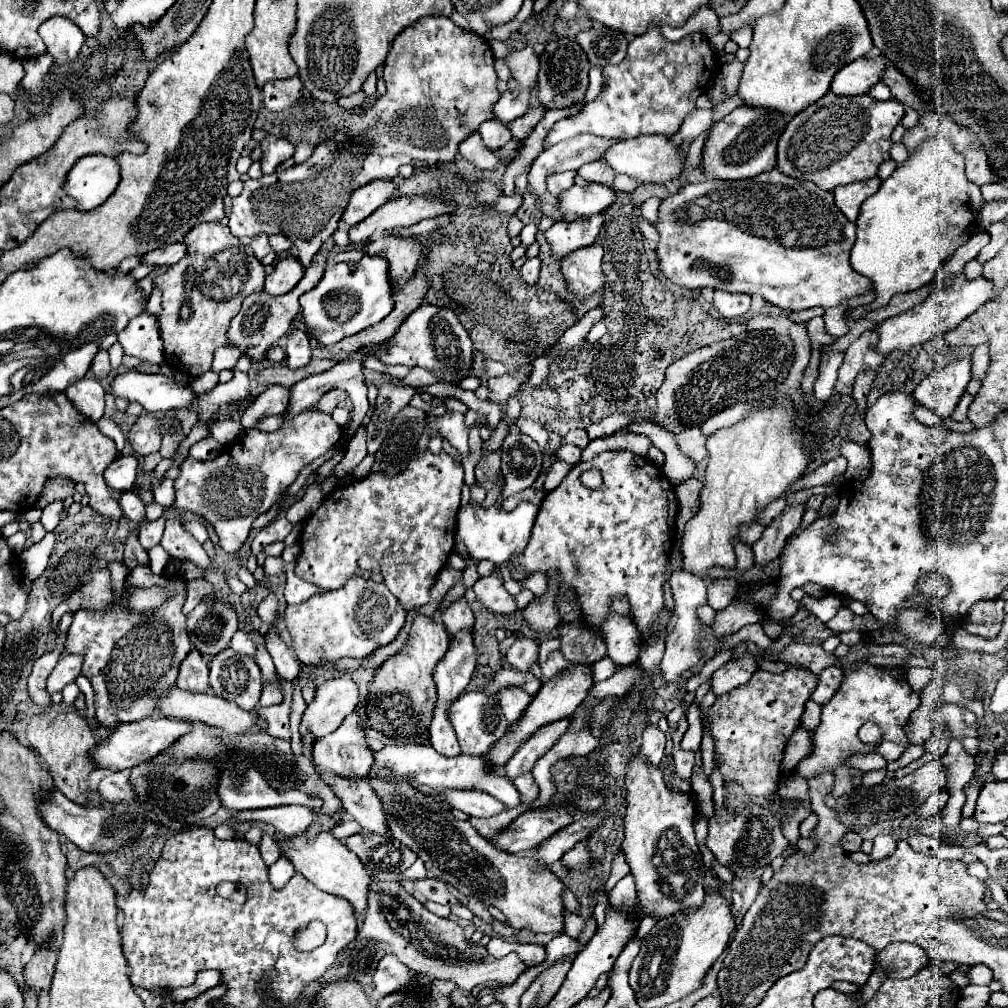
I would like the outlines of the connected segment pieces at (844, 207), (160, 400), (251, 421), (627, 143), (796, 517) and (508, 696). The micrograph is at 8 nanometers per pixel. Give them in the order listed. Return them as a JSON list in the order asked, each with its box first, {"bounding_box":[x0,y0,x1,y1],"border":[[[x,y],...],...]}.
[{"bounding_box":[834,176,882,222],"border":[[[878,176],[870,178],[870,180],[862,180],[862,182],[852,182],[846,186],[838,186],[834,190],[834,198],[836,198],[836,206],[844,212],[844,216],[850,222],[856,222],[858,212],[862,202],[872,196],[874,192],[878,192],[882,180],[878,180]]]},{"bounding_box":[112,372,196,412],"border":[[[124,372],[112,382],[112,394],[130,402],[140,402],[146,412],[188,408],[196,398],[190,384],[180,384],[164,374]]]},{"bounding_box":[242,386,290,430],"border":[[[268,386],[244,412],[242,412],[242,428],[252,430],[254,424],[272,414],[284,414],[286,404],[290,404],[290,388],[286,386]]]},{"bounding_box":[602,134,684,184],"border":[[[654,134],[654,136],[638,136],[638,138],[628,138],[612,148],[608,148],[602,158],[618,172],[626,174],[642,184],[666,184],[676,178],[680,178],[684,170],[684,154],[680,150],[680,144],[672,142],[670,136]]]},{"bounding_box":[752,504,804,564],"border":[[[804,504],[800,506],[786,506],[784,512],[772,520],[770,526],[764,528],[762,538],[752,544],[756,564],[768,564],[774,558],[780,556],[782,548],[786,546],[786,540],[792,536],[792,532],[800,526],[804,516]]]},{"bounding_box":[498,686,532,726],"border":[[[518,686],[502,688],[502,690],[498,692],[498,696],[500,696],[500,706],[502,706],[502,712],[504,712],[506,720],[508,720],[508,726],[516,724],[516,722],[522,718],[526,706],[528,706],[530,700],[532,700],[532,696],[528,696],[528,694],[526,694],[522,688],[518,688]]]}]

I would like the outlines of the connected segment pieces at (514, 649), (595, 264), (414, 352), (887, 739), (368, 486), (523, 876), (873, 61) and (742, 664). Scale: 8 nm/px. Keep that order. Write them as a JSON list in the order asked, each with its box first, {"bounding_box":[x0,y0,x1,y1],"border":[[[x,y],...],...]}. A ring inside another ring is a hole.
[{"bounding_box":[506,636,538,672],"border":[[[518,636],[506,654],[506,662],[516,670],[526,672],[534,660],[538,660],[538,638]]]},{"bounding_box":[562,244,606,298],"border":[[[590,244],[590,248],[578,248],[578,252],[570,252],[566,260],[562,260],[562,274],[568,282],[568,290],[580,298],[592,296],[606,282],[602,274],[602,246]]]},{"bounding_box":[376,304,474,386],"border":[[[422,304],[416,312],[412,312],[402,322],[396,336],[392,336],[390,342],[386,342],[386,344],[388,344],[388,352],[380,352],[376,356],[384,364],[398,362],[398,364],[404,364],[408,368],[420,366],[420,368],[426,368],[430,372],[438,372],[438,376],[442,376],[440,382],[454,384],[454,386],[458,386],[462,378],[470,376],[474,346],[472,346],[468,332],[460,324],[458,316],[450,308]]]},{"bounding_box":[796,662,920,778],"border":[[[856,662],[844,668],[844,682],[840,690],[826,706],[822,706],[822,716],[820,716],[822,722],[812,734],[814,750],[810,758],[798,764],[796,772],[804,778],[810,778],[822,768],[838,768],[850,754],[856,752],[878,752],[888,762],[896,760],[908,748],[904,724],[908,722],[912,710],[916,710],[918,706],[920,706],[920,694],[914,692],[906,680],[892,678],[892,674],[886,668],[870,666],[866,662]],[[868,720],[878,724],[882,730],[882,740],[872,748],[870,744],[864,744],[858,738],[858,728]]]},{"bounding_box":[296,450,464,608],"border":[[[416,450],[404,472],[398,476],[378,476],[368,474],[362,480],[350,482],[346,486],[336,486],[332,494],[324,498],[320,508],[304,520],[304,530],[300,534],[302,552],[296,560],[296,576],[308,580],[322,590],[336,590],[346,584],[346,580],[358,574],[358,558],[368,554],[380,564],[384,584],[400,600],[400,604],[410,608],[420,608],[430,600],[430,590],[436,576],[446,566],[450,550],[456,544],[456,514],[460,508],[460,490],[464,484],[462,464],[456,462],[444,450],[432,454],[430,450]]]},{"bounding_box":[368,774,564,934],"border":[[[370,774],[368,780],[374,792],[378,792],[382,808],[386,808],[390,836],[412,848],[434,876],[452,884],[460,894],[478,898],[484,904],[498,908],[508,918],[512,928],[556,934],[564,930],[564,904],[560,900],[564,884],[554,872],[536,862],[528,864],[528,858],[494,848],[490,840],[480,836],[470,826],[470,822],[456,820],[450,808],[434,796],[422,794],[406,780],[386,780]]]},{"bounding_box":[830,54,890,96],"border":[[[882,54],[876,58],[858,58],[844,66],[832,80],[830,90],[838,96],[856,96],[870,92],[872,86],[876,86],[882,80],[882,74],[886,70],[890,60],[886,60]]]},{"bounding_box":[712,656,758,696],"border":[[[744,656],[742,660],[730,660],[718,668],[712,676],[712,690],[716,696],[730,692],[736,686],[742,686],[758,670],[758,660],[754,656]]]}]

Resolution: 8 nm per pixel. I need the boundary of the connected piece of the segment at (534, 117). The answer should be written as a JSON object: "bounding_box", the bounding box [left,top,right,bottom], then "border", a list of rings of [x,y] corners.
{"bounding_box":[508,104,546,140],"border":[[[542,104],[538,108],[530,108],[524,116],[520,116],[518,120],[510,122],[508,128],[512,130],[512,136],[514,140],[524,140],[532,130],[534,130],[534,124],[538,124],[538,120],[542,120],[542,116],[546,114],[546,110],[542,108]]]}

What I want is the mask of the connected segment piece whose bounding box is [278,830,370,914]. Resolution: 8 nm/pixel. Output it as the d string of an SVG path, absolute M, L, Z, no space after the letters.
M320 832L316 838L308 838L308 834L292 836L292 838L282 838L278 840L278 848L282 856L286 856L296 872L300 872L308 882L312 882L318 890L326 890L330 894L338 894L346 898L356 914L362 914L366 910L366 894L370 886L370 872L362 866L358 856L354 856L340 840L332 836L332 832Z

